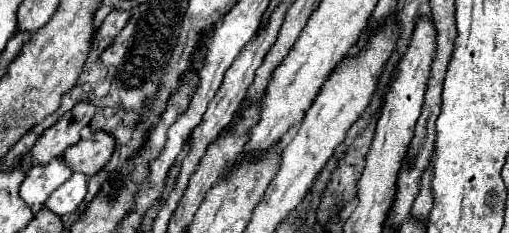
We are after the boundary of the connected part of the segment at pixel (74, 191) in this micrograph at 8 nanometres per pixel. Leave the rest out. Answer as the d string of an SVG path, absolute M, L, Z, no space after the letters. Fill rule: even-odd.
M75 172L65 184L61 184L45 202L45 206L59 214L59 216L65 216L65 214L71 214L79 208L79 204L83 202L87 194L87 176L85 174L79 174Z

